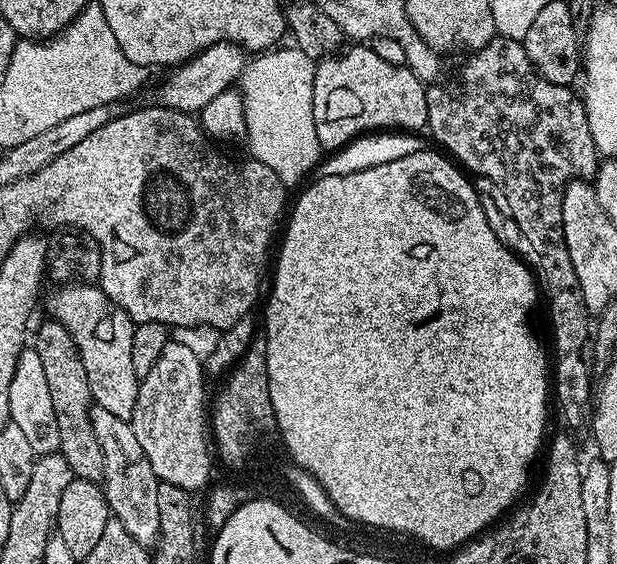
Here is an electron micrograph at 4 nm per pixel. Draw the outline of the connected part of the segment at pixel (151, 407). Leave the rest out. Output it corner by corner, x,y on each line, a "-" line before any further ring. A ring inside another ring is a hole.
167,344
154,366
139,377
140,389
130,421
134,438
138,438
138,446
142,446
156,479
184,488
189,494
195,493
195,488
209,487
212,460
214,464
206,400
204,404
204,368
200,364
201,357
186,346

